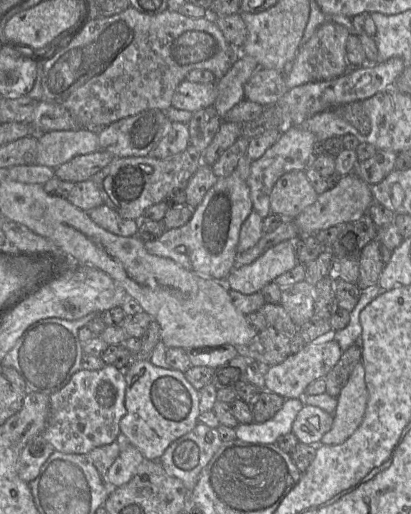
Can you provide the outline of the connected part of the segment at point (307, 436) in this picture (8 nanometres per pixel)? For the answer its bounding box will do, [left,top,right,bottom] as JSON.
[292,405,333,445]

